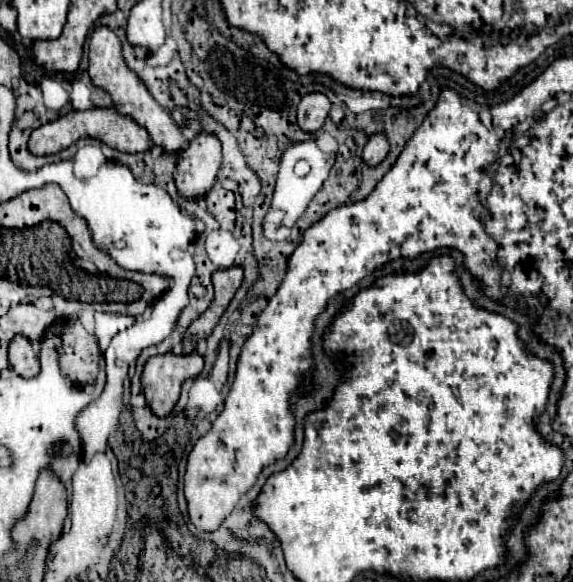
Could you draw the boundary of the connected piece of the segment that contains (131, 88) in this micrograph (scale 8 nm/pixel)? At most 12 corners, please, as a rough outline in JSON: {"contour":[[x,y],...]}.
{"contour":[[101,25],[89,41],[89,75],[115,109],[167,153],[187,139],[123,59]]}

